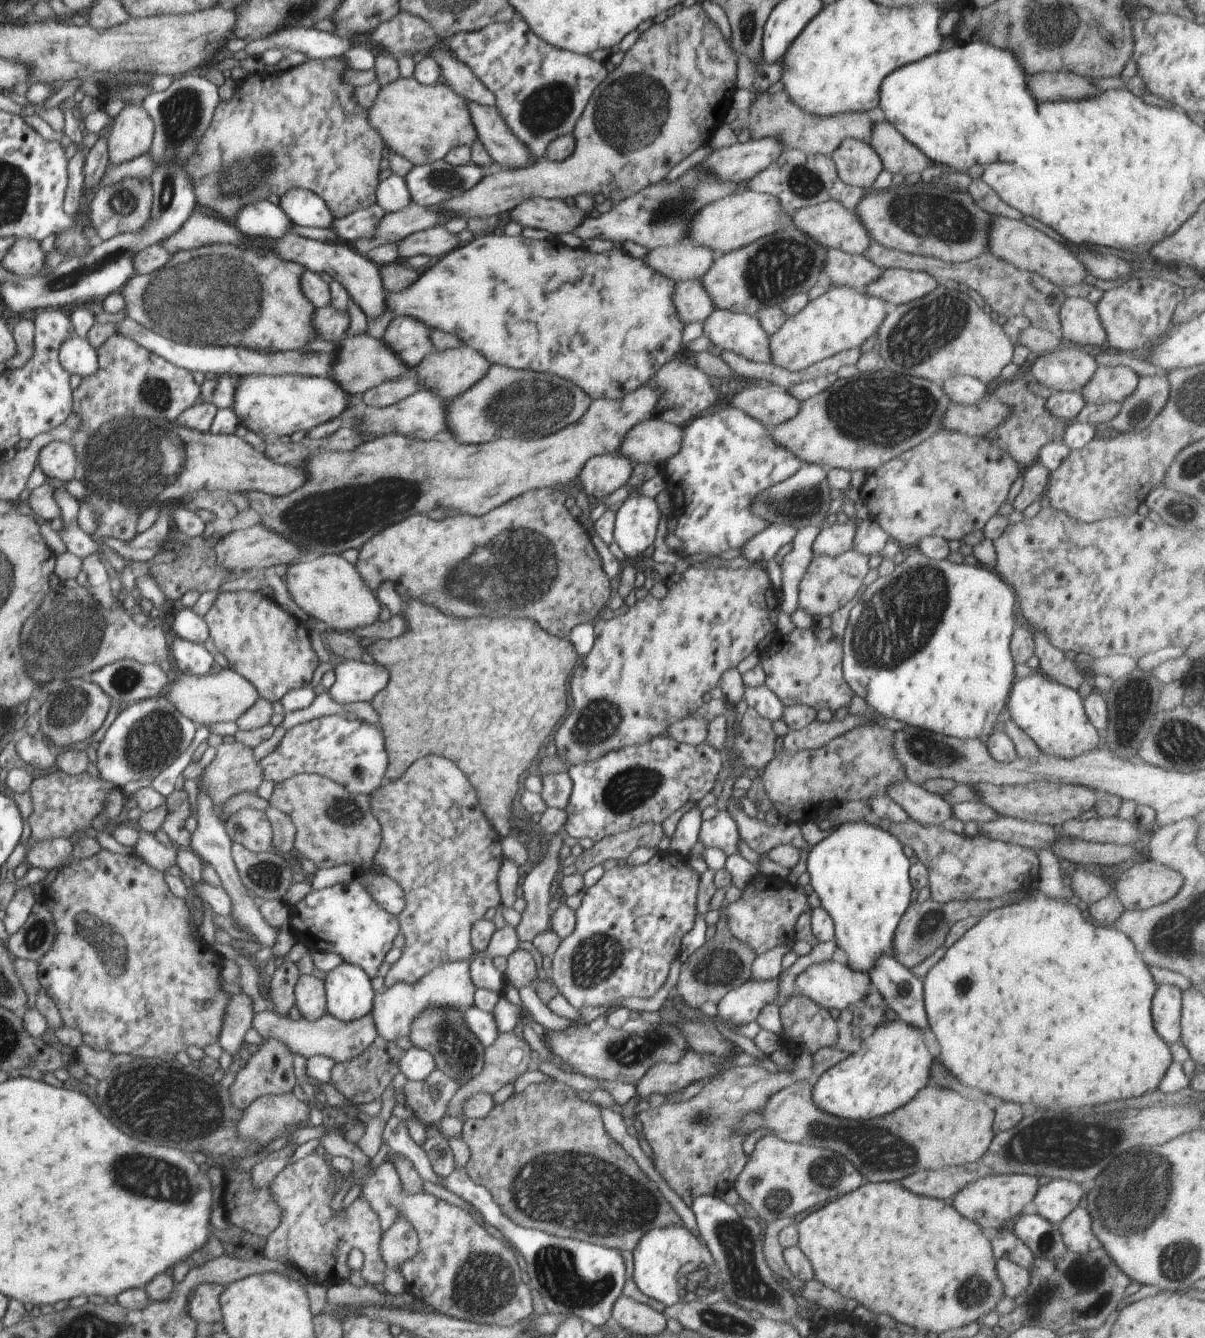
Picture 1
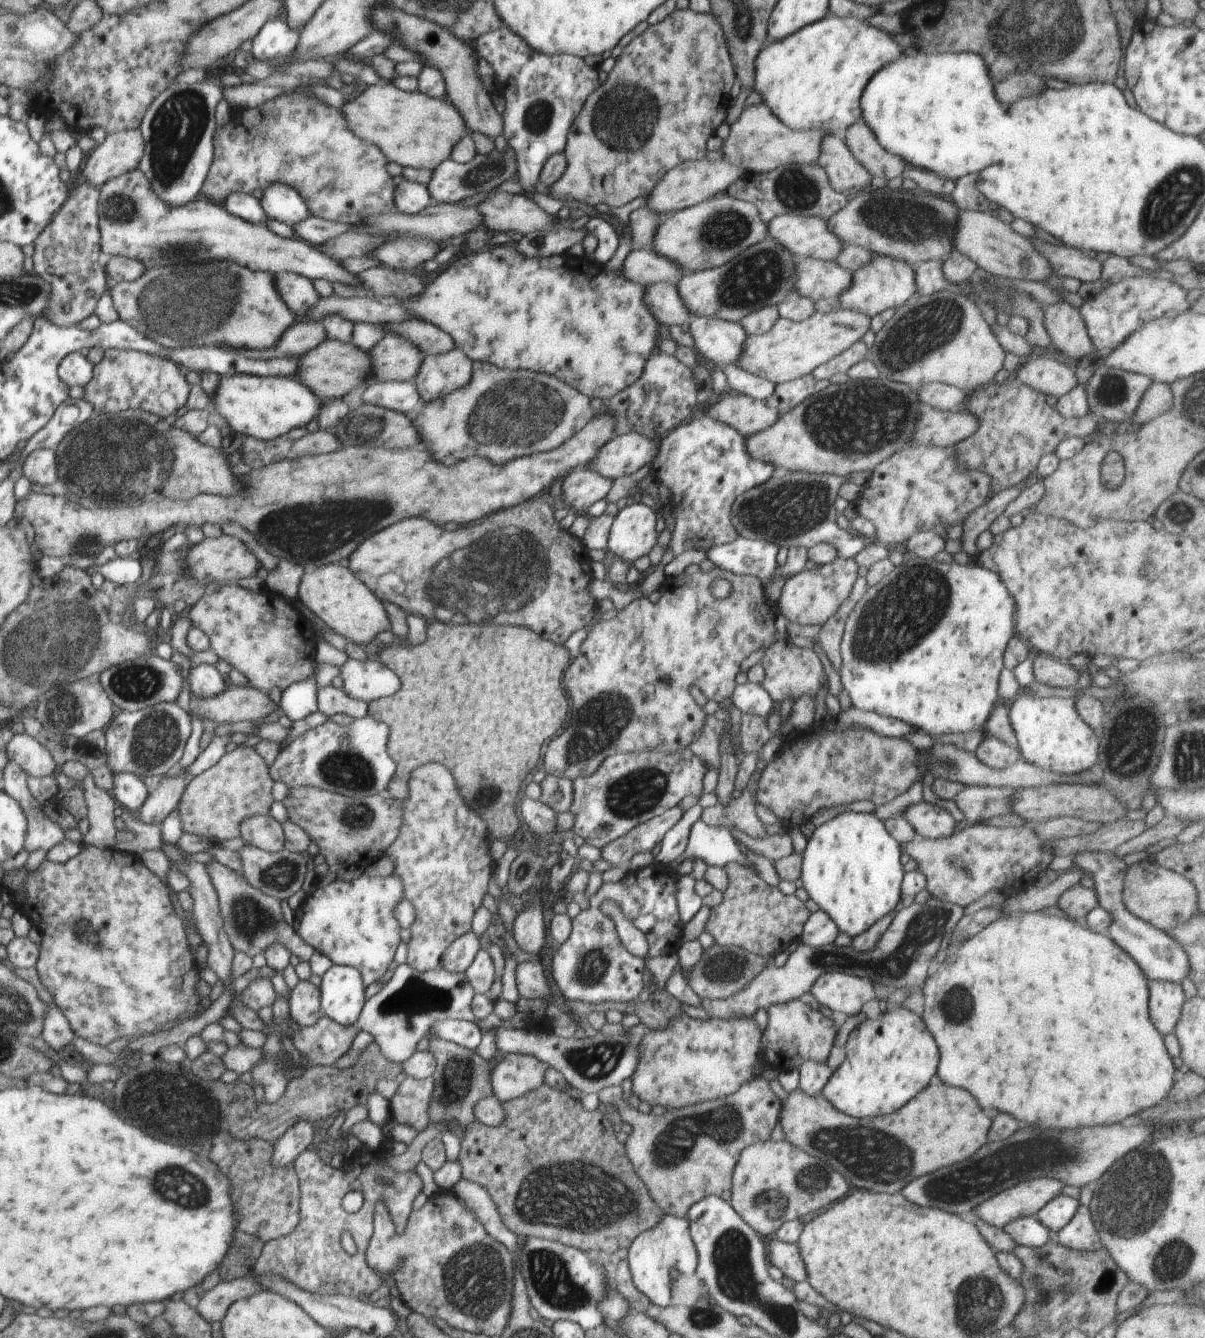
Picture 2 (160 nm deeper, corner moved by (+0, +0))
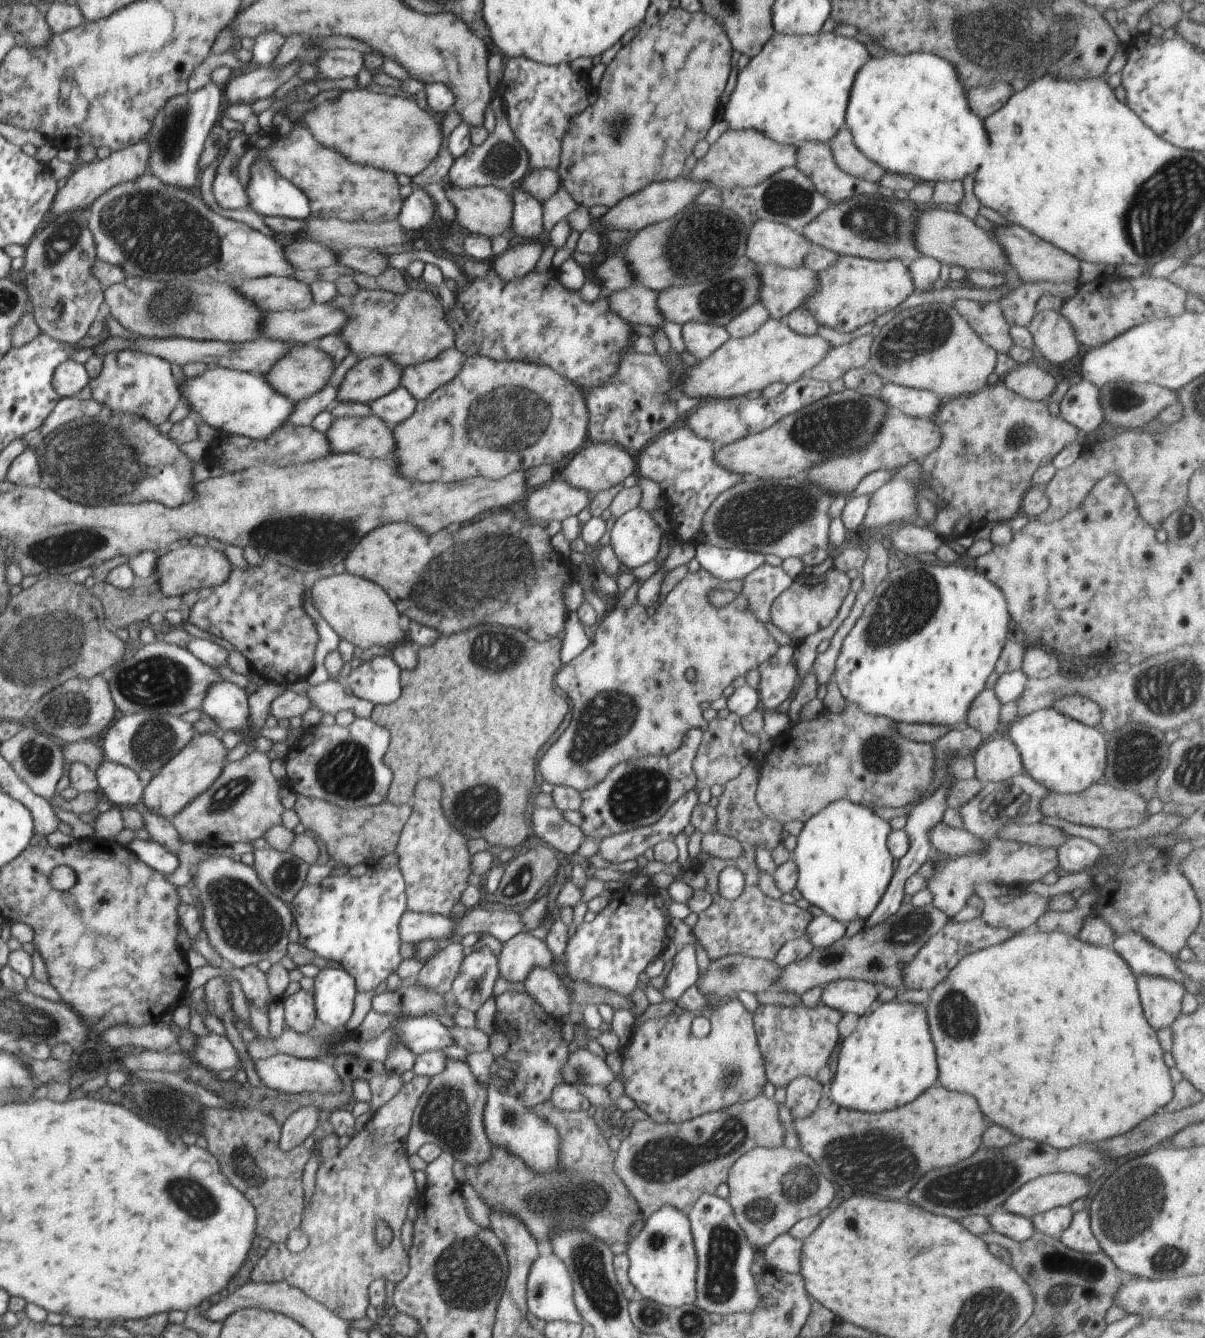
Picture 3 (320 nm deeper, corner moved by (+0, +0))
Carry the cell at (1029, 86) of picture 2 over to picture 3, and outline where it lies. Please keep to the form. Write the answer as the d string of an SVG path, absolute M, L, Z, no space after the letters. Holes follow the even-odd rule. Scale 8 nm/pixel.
M996 80L994 84L968 89L966 100L970 102L970 108L974 110L974 114L980 120L984 120L986 116L994 114L1004 102L1008 102L1015 91L1009 81Z

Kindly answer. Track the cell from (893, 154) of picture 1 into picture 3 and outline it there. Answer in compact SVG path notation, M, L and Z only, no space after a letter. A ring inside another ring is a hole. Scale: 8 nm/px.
M846 126L828 144L830 150L834 152L834 162L838 164L838 168L842 168L843 172L858 176L867 183L879 183L887 172L856 148L854 136Z

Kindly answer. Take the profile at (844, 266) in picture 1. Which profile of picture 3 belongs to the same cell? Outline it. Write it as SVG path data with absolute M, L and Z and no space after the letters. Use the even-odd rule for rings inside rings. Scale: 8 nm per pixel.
M764 266L758 268L758 280L762 290L758 292L758 301L770 312L770 319L782 319L792 310L803 306L820 282L818 272L800 266L782 268L782 266Z

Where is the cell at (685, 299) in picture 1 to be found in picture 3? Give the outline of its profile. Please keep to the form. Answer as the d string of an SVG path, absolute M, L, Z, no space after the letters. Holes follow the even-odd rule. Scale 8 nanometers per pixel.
M634 284L610 294L610 308L618 316L622 316L628 324L660 327L666 320L658 310L658 296L660 296L658 290Z

